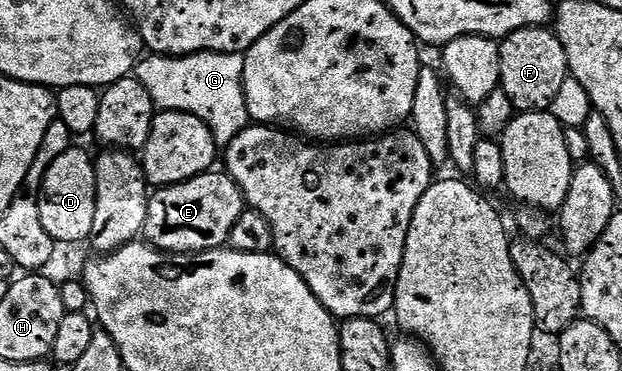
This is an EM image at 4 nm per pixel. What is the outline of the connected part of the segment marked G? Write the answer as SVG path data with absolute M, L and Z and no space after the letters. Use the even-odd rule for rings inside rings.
M242 54L147 56L138 63L137 77L141 84L145 84L145 88L149 88L149 96L153 96L160 111L176 110L182 114L197 116L211 129L216 143L225 148L249 124L247 101L243 91L243 60Z

